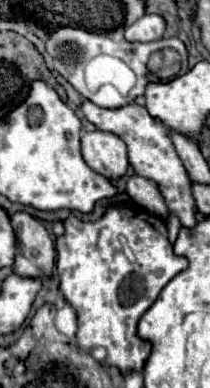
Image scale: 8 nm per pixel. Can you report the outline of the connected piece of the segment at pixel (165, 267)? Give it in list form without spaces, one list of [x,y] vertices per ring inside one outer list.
[[[121,206],[109,208],[99,220],[83,222],[77,216],[69,216],[65,222],[65,234],[57,238],[57,272],[61,276],[61,292],[67,302],[77,310],[79,330],[77,344],[83,350],[103,346],[107,350],[107,364],[127,370],[141,370],[151,354],[151,342],[137,336],[137,322],[143,312],[155,302],[161,288],[181,270],[187,268],[187,258],[173,254],[173,246],[167,240],[167,226],[161,218],[149,218],[141,210],[129,210]]]

